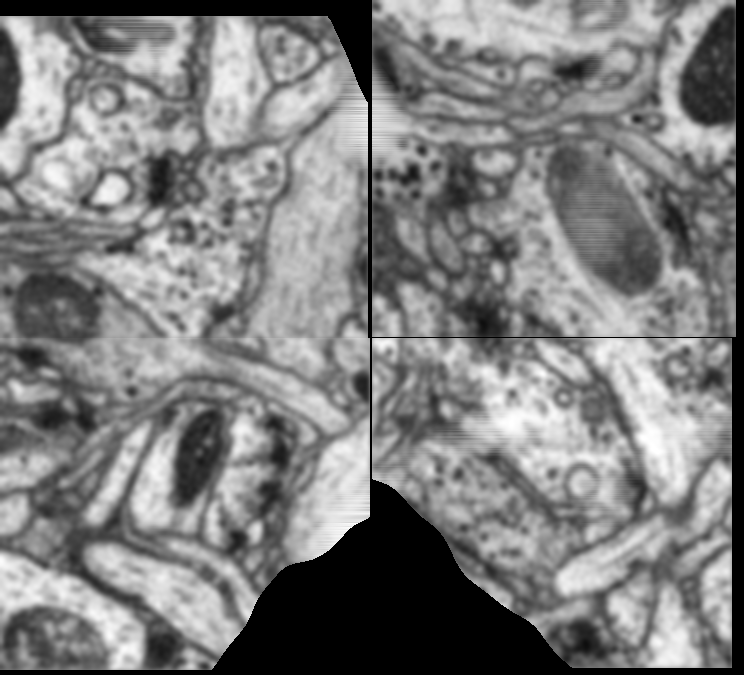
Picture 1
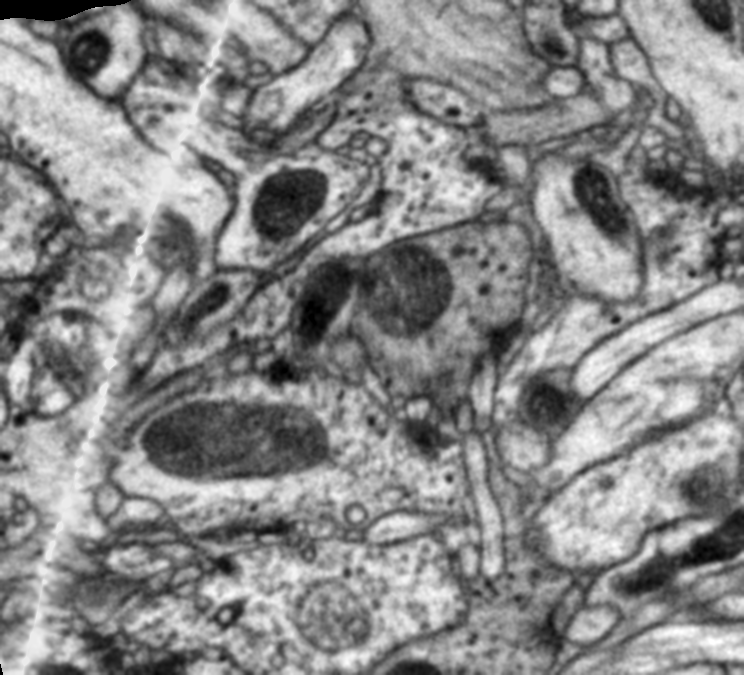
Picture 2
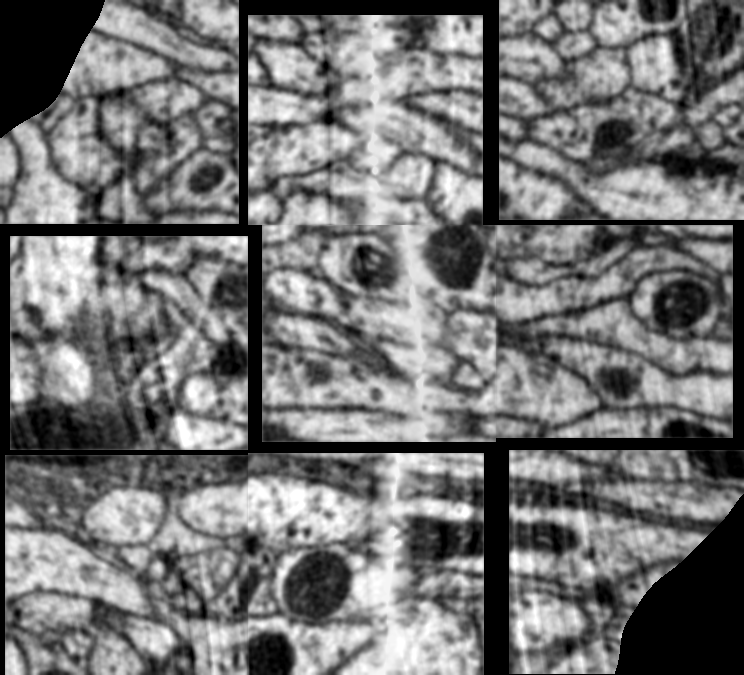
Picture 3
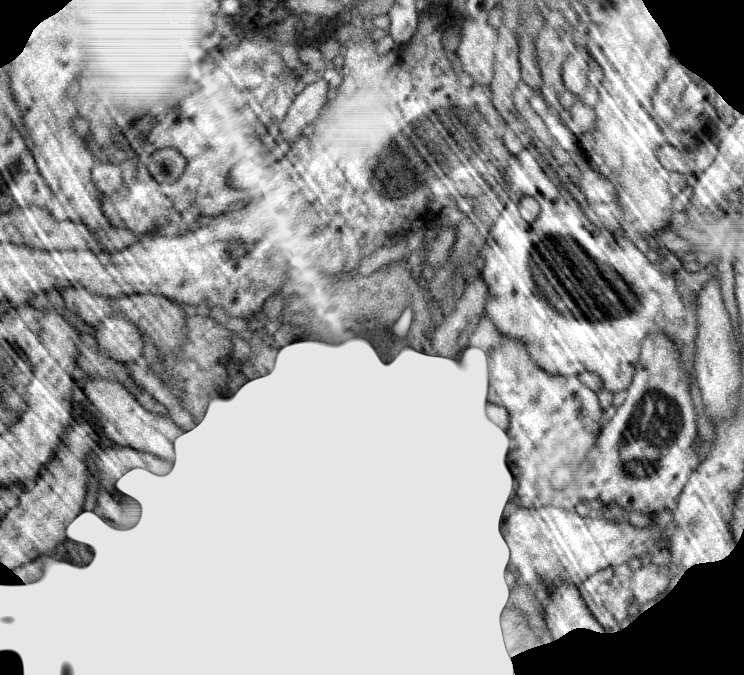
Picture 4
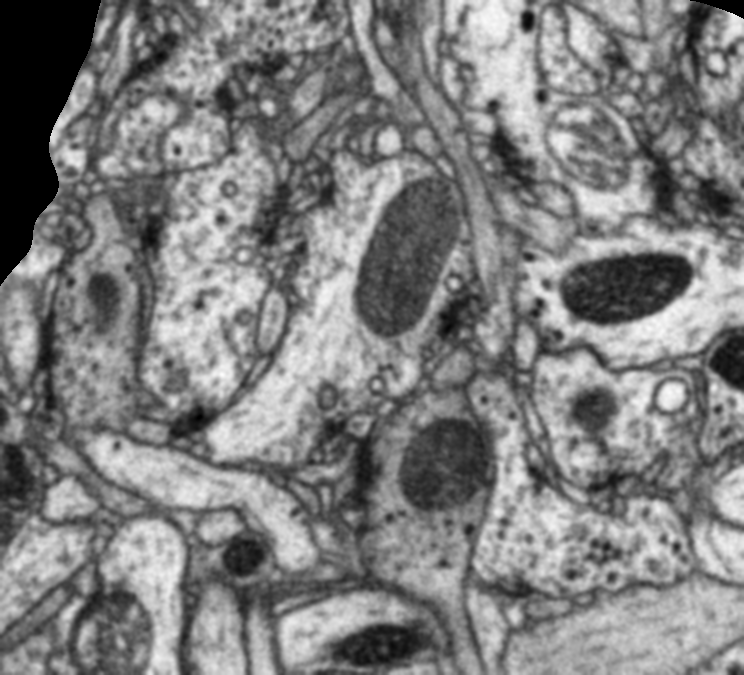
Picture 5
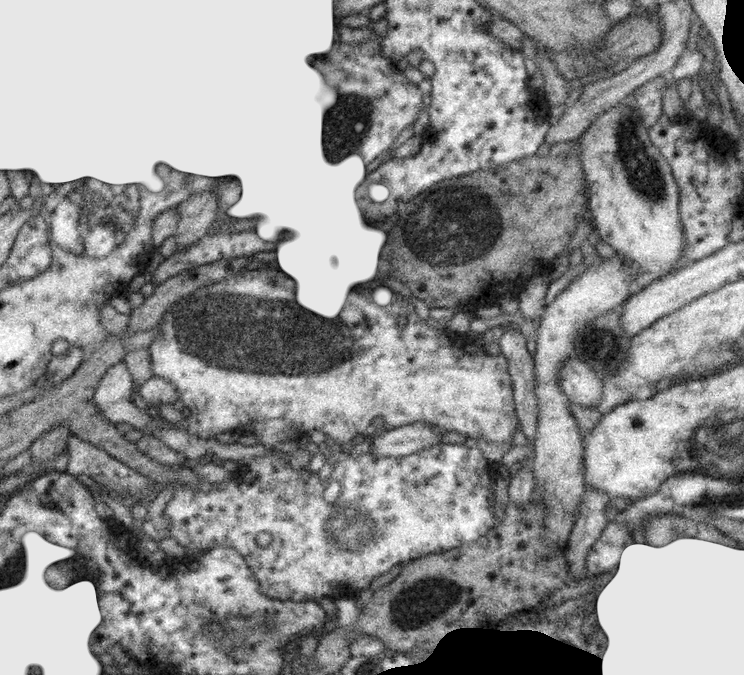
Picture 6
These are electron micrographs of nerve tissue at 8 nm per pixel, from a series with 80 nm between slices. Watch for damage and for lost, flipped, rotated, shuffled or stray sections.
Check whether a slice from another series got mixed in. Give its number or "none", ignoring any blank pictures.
3

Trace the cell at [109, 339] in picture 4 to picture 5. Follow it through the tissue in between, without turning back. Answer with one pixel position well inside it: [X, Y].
[217, 526]

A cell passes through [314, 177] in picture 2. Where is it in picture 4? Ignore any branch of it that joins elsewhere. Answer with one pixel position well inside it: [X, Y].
[555, 421]

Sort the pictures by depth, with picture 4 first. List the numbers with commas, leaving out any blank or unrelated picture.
4, 1, 5, 6, 2

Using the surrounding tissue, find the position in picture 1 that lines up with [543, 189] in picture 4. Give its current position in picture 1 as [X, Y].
[631, 106]

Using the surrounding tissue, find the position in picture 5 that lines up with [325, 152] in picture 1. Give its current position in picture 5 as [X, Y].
[713, 615]

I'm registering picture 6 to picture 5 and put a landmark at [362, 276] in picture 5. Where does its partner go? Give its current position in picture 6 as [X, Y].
[308, 373]

